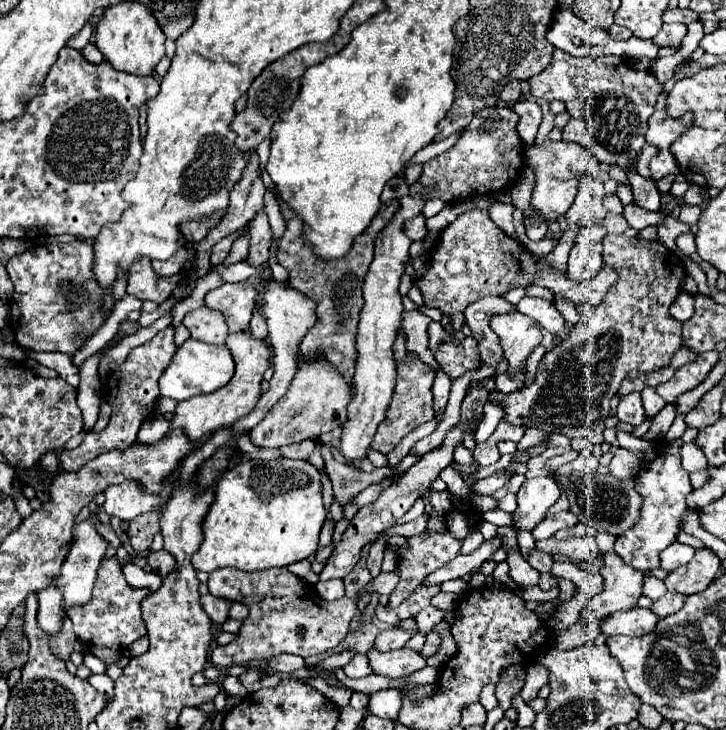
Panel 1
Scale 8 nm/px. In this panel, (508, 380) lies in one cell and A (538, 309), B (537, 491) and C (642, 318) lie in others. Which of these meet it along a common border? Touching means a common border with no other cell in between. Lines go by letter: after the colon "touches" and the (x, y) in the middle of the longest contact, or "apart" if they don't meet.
A: touches (530, 317)
B: apart
C: touches (508, 392)

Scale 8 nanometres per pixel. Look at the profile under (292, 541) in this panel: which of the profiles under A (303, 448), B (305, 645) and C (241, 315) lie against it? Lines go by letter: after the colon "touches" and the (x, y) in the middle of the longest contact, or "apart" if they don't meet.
A: touches (293, 459)
B: touches (247, 571)
C: apart

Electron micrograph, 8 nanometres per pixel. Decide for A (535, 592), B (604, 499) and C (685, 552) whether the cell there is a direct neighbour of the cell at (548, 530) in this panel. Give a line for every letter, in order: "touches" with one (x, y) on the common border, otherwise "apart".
A: apart
B: touches (573, 514)
C: apart

